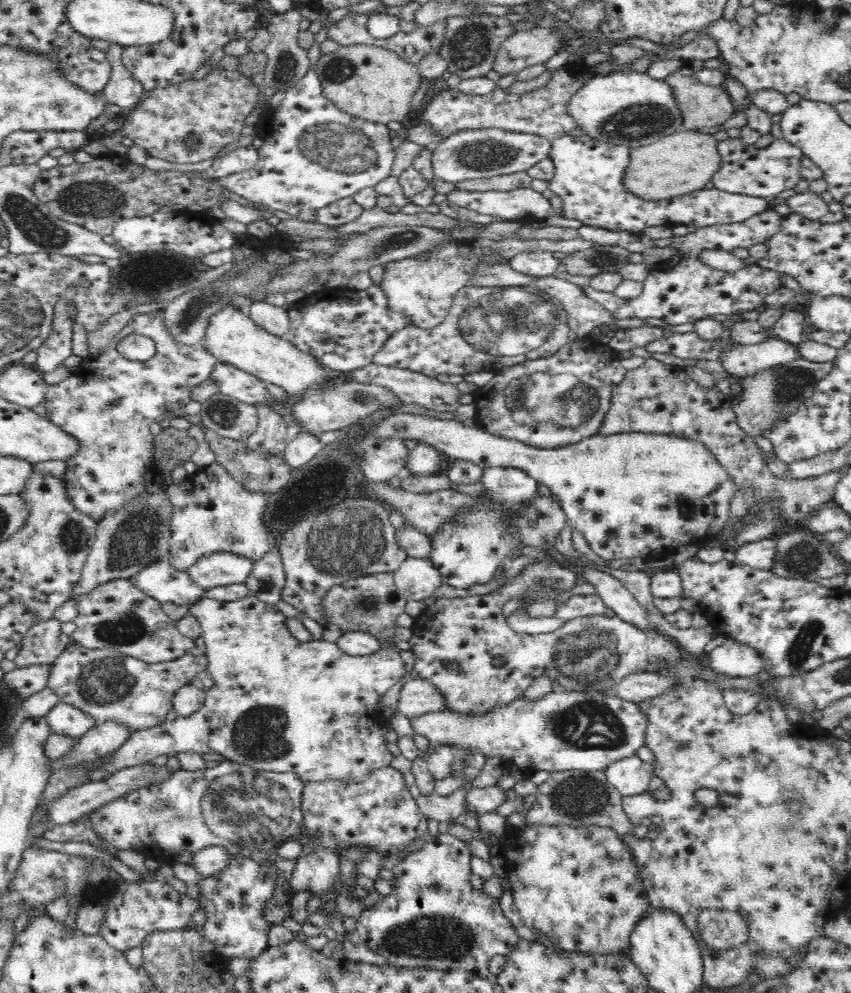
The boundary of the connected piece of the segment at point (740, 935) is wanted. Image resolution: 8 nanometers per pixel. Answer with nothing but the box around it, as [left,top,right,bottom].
[697,909,747,951]

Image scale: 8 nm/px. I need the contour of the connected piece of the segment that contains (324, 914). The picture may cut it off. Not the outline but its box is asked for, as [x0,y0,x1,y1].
[290,766,429,930]

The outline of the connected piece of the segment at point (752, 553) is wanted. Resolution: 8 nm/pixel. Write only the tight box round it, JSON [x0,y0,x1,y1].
[734,538,778,571]

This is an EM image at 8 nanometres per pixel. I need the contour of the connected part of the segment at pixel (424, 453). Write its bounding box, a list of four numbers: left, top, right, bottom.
[405,442,450,474]

